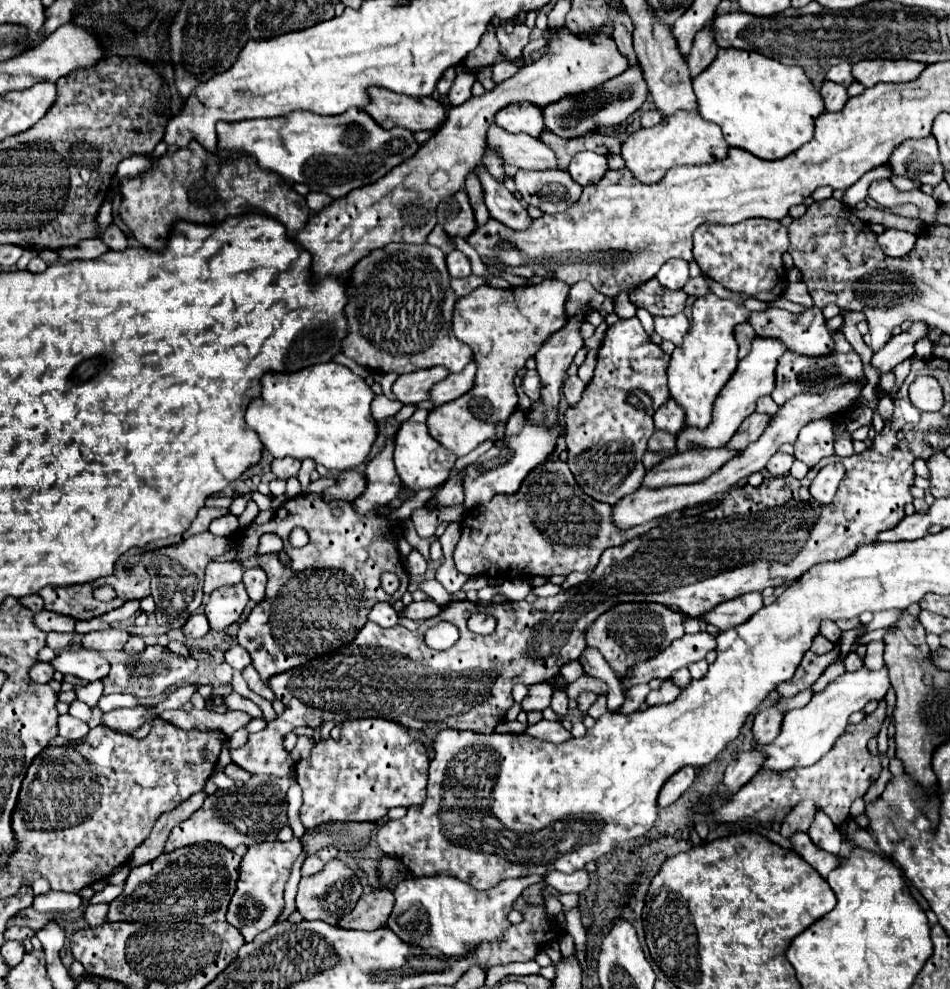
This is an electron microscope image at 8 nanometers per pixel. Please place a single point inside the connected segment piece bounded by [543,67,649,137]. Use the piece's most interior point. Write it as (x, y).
(613, 102)

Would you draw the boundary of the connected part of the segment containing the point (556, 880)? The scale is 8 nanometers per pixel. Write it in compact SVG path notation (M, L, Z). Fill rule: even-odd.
M585 869L575 871L571 875L551 871L551 873L543 875L543 883L549 885L549 887L553 887L557 893L581 893L589 885L589 875L587 875Z

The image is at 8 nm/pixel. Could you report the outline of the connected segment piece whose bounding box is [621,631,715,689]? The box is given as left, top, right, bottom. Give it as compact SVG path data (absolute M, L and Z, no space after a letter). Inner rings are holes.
M707 631L695 635L683 635L675 639L667 649L663 649L657 657L649 661L641 661L641 665L633 665L629 673L621 679L623 689L629 689L637 683L649 683L651 679L669 679L675 669L681 669L693 661L705 657L707 651L715 649L715 637Z

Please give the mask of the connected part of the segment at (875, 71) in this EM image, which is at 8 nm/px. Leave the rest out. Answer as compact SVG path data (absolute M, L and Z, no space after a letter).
M867 59L853 65L853 77L865 87L873 87L875 83L903 83L913 81L919 77L919 73L925 69L925 65L917 61L887 61L887 59Z

